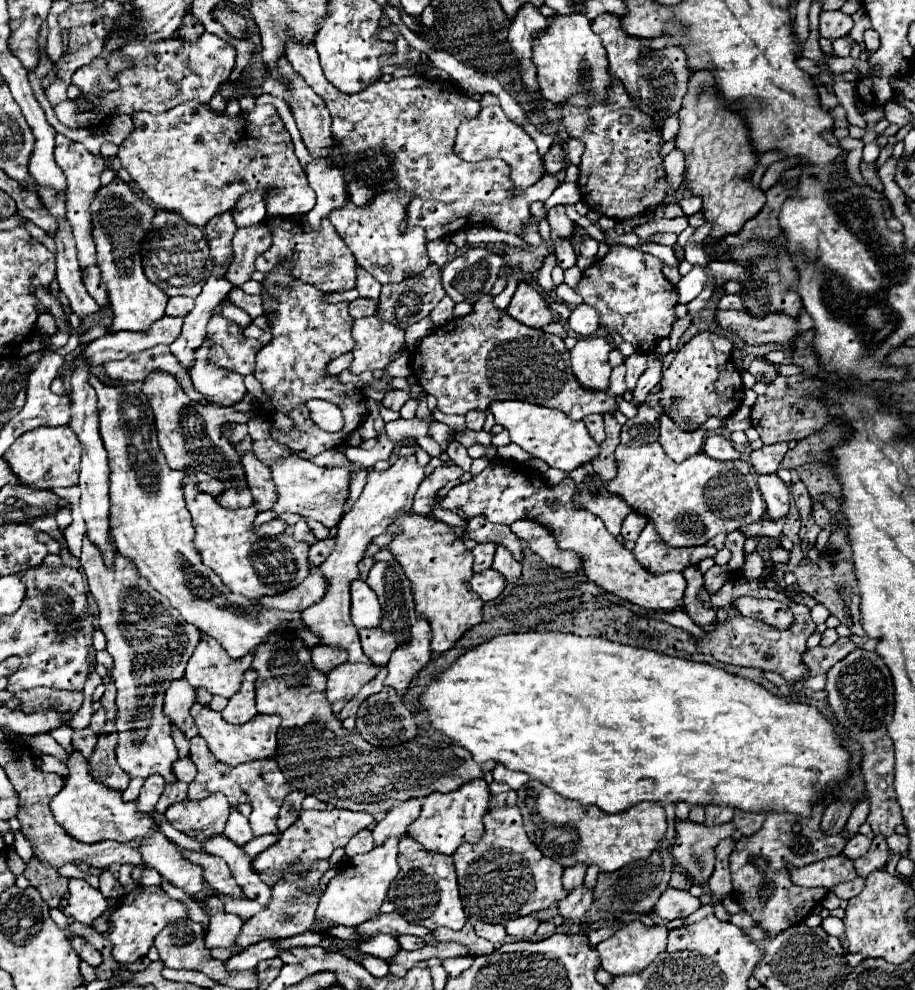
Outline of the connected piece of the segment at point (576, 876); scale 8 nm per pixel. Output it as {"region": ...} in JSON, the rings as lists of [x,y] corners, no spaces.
{"region":[[[584,863],[572,865],[572,867],[564,869],[564,875],[562,875],[564,889],[566,889],[566,891],[572,891],[574,887],[580,887],[580,885],[584,883],[584,875],[586,875],[586,865],[584,865]]]}

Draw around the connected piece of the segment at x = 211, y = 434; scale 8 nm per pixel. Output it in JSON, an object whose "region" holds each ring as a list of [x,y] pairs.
{"region":[[[152,373],[144,383],[142,391],[150,399],[156,429],[158,429],[158,443],[166,455],[166,461],[172,469],[198,469],[208,473],[214,479],[220,479],[224,483],[224,493],[216,497],[216,501],[222,507],[228,509],[240,509],[252,505],[252,493],[248,489],[248,483],[244,481],[244,469],[240,469],[240,455],[236,453],[234,445],[222,437],[220,427],[222,423],[236,421],[246,423],[250,417],[242,411],[236,411],[234,407],[216,407],[216,405],[200,405],[194,403],[176,383],[176,379],[170,373]]]}

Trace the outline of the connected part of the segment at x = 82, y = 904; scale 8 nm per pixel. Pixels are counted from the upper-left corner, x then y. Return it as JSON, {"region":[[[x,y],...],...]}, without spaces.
{"region":[[[70,879],[68,889],[70,889],[70,899],[64,909],[64,915],[72,917],[74,921],[86,927],[92,927],[94,921],[106,911],[108,901],[98,889],[90,887],[84,879]]]}

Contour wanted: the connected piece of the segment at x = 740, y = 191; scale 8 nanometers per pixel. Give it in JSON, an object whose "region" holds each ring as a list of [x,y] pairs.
{"region":[[[698,71],[690,77],[688,93],[678,113],[680,131],[676,135],[676,149],[686,155],[686,189],[690,189],[690,195],[702,197],[700,211],[712,225],[708,239],[718,243],[726,235],[738,233],[748,219],[756,217],[756,213],[760,213],[764,207],[766,197],[752,185],[752,181],[744,179],[746,171],[750,171],[758,161],[756,153],[752,151],[744,119],[724,107],[724,103],[718,101],[712,91],[712,73]]]}

